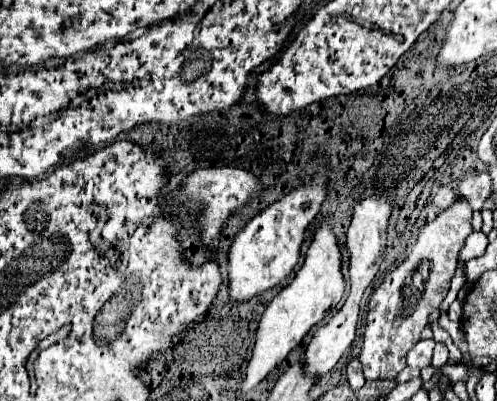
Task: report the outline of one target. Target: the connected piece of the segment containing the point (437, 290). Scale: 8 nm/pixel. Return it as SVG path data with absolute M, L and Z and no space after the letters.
M455 202L455 206L425 224L411 254L399 266L395 266L385 282L373 292L369 300L363 348L359 354L367 380L393 380L407 366L407 352L421 338L421 330L429 324L429 314L437 310L449 290L459 252L465 244L465 238L473 232L471 216L473 210L467 202Z

